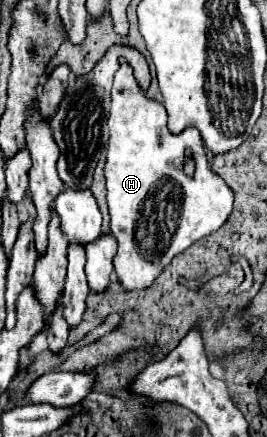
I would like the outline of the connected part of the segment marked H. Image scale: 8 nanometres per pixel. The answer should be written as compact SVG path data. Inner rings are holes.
M124 60L114 75L108 127L108 209L110 229L118 239L114 269L124 289L144 289L154 283L174 255L228 221L234 195L226 181L210 169L200 131L188 127L180 135L170 133L164 105L140 89L133 69ZM186 151L192 153L196 163L192 177L184 173Z

